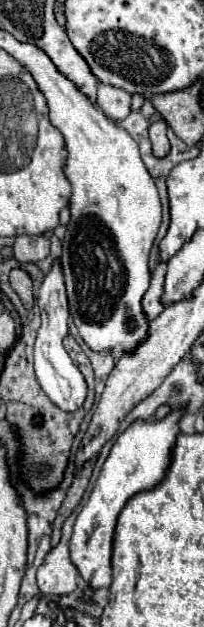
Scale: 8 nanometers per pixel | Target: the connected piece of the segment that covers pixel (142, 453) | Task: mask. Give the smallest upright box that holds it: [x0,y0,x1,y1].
[71,409,183,589]

